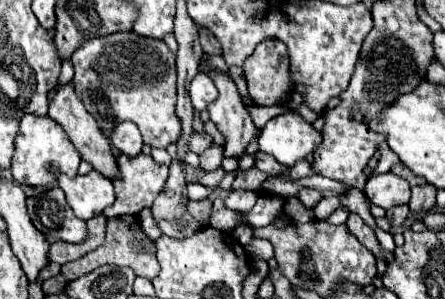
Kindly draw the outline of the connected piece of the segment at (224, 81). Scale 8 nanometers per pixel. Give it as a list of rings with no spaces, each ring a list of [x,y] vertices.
[[[208,70],[208,76],[214,78],[214,84],[220,92],[218,100],[208,106],[208,114],[218,132],[224,136],[224,156],[242,158],[256,134],[256,126],[240,100],[236,84],[226,74],[216,70]]]

